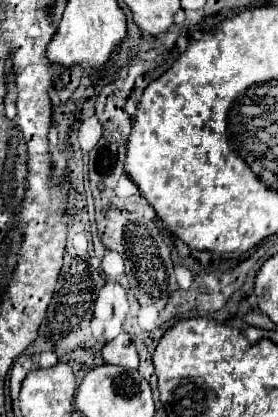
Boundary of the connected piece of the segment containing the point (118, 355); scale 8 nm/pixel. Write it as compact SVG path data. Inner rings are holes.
M122 332L112 342L108 342L102 348L102 356L104 356L106 364L138 368L138 354L136 354L136 348L134 348L134 344L126 332Z

